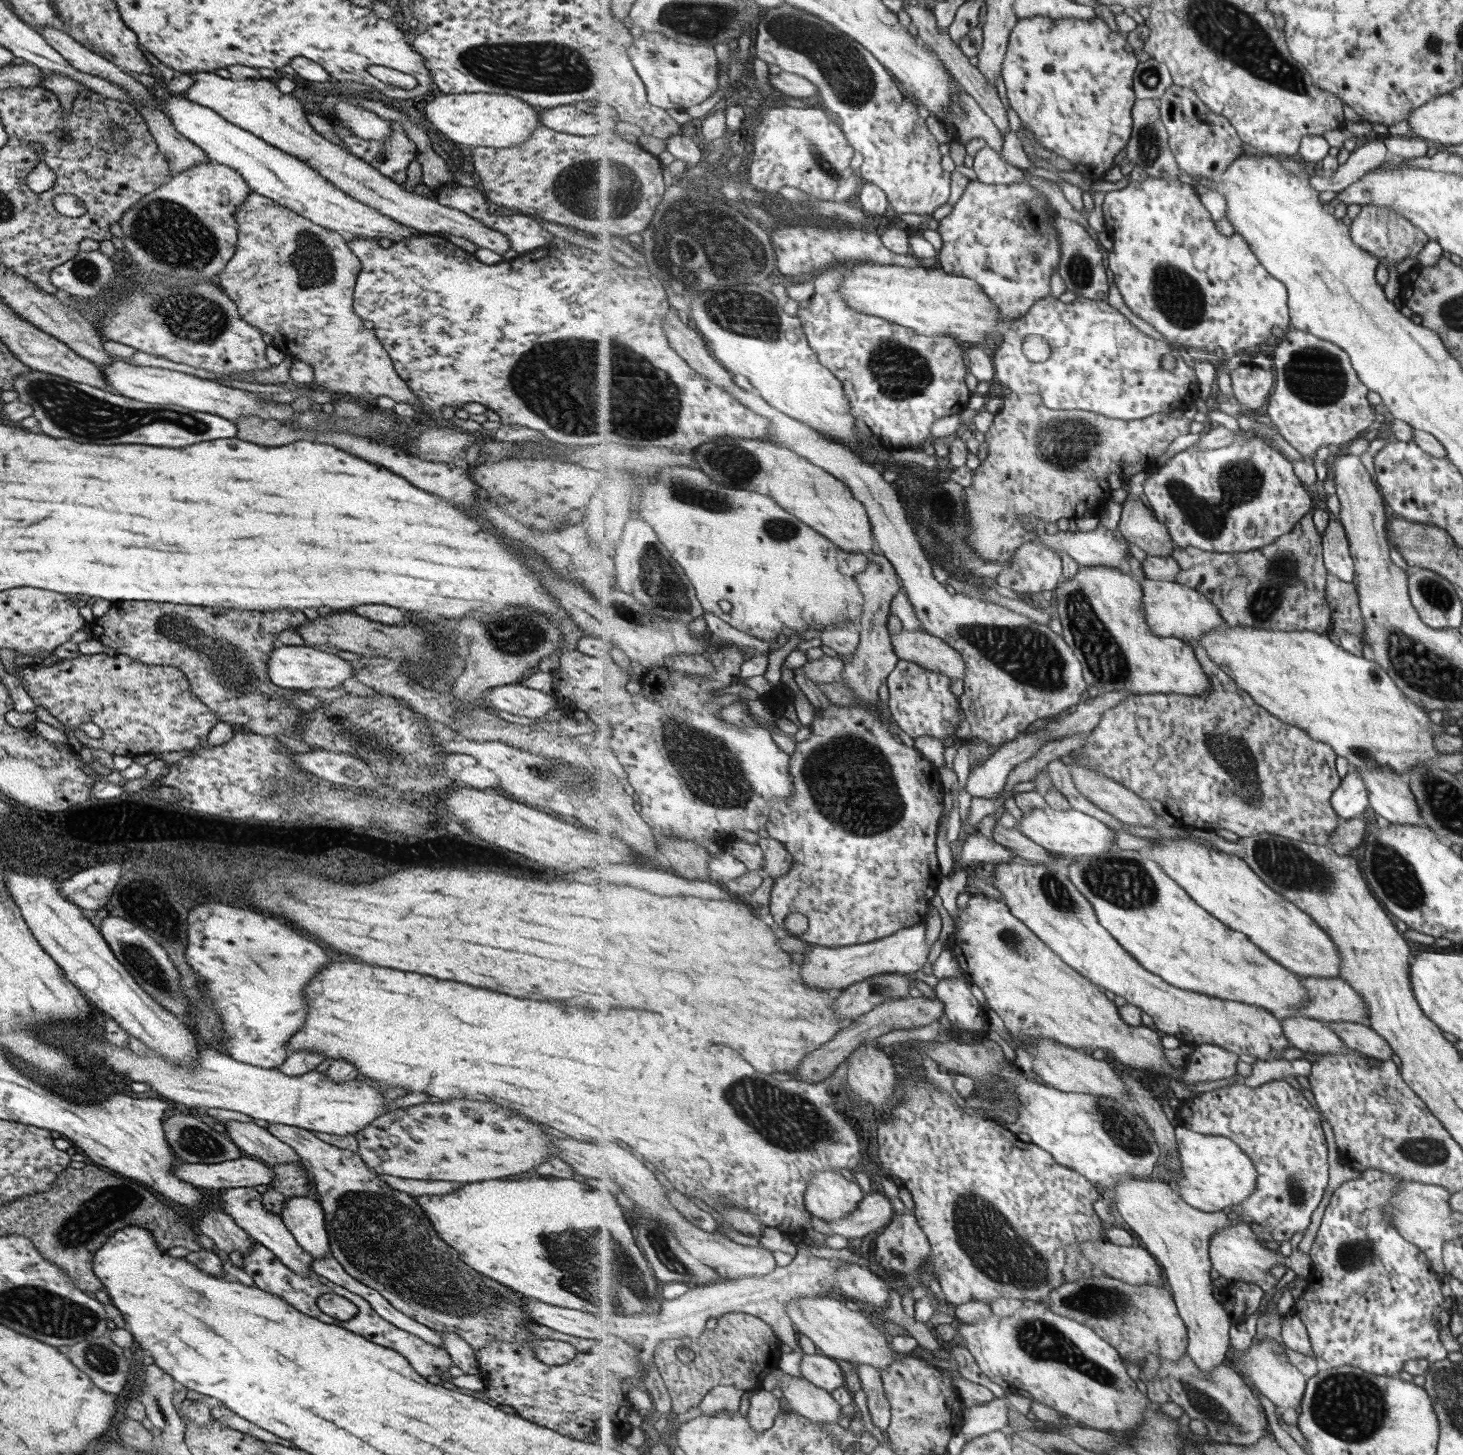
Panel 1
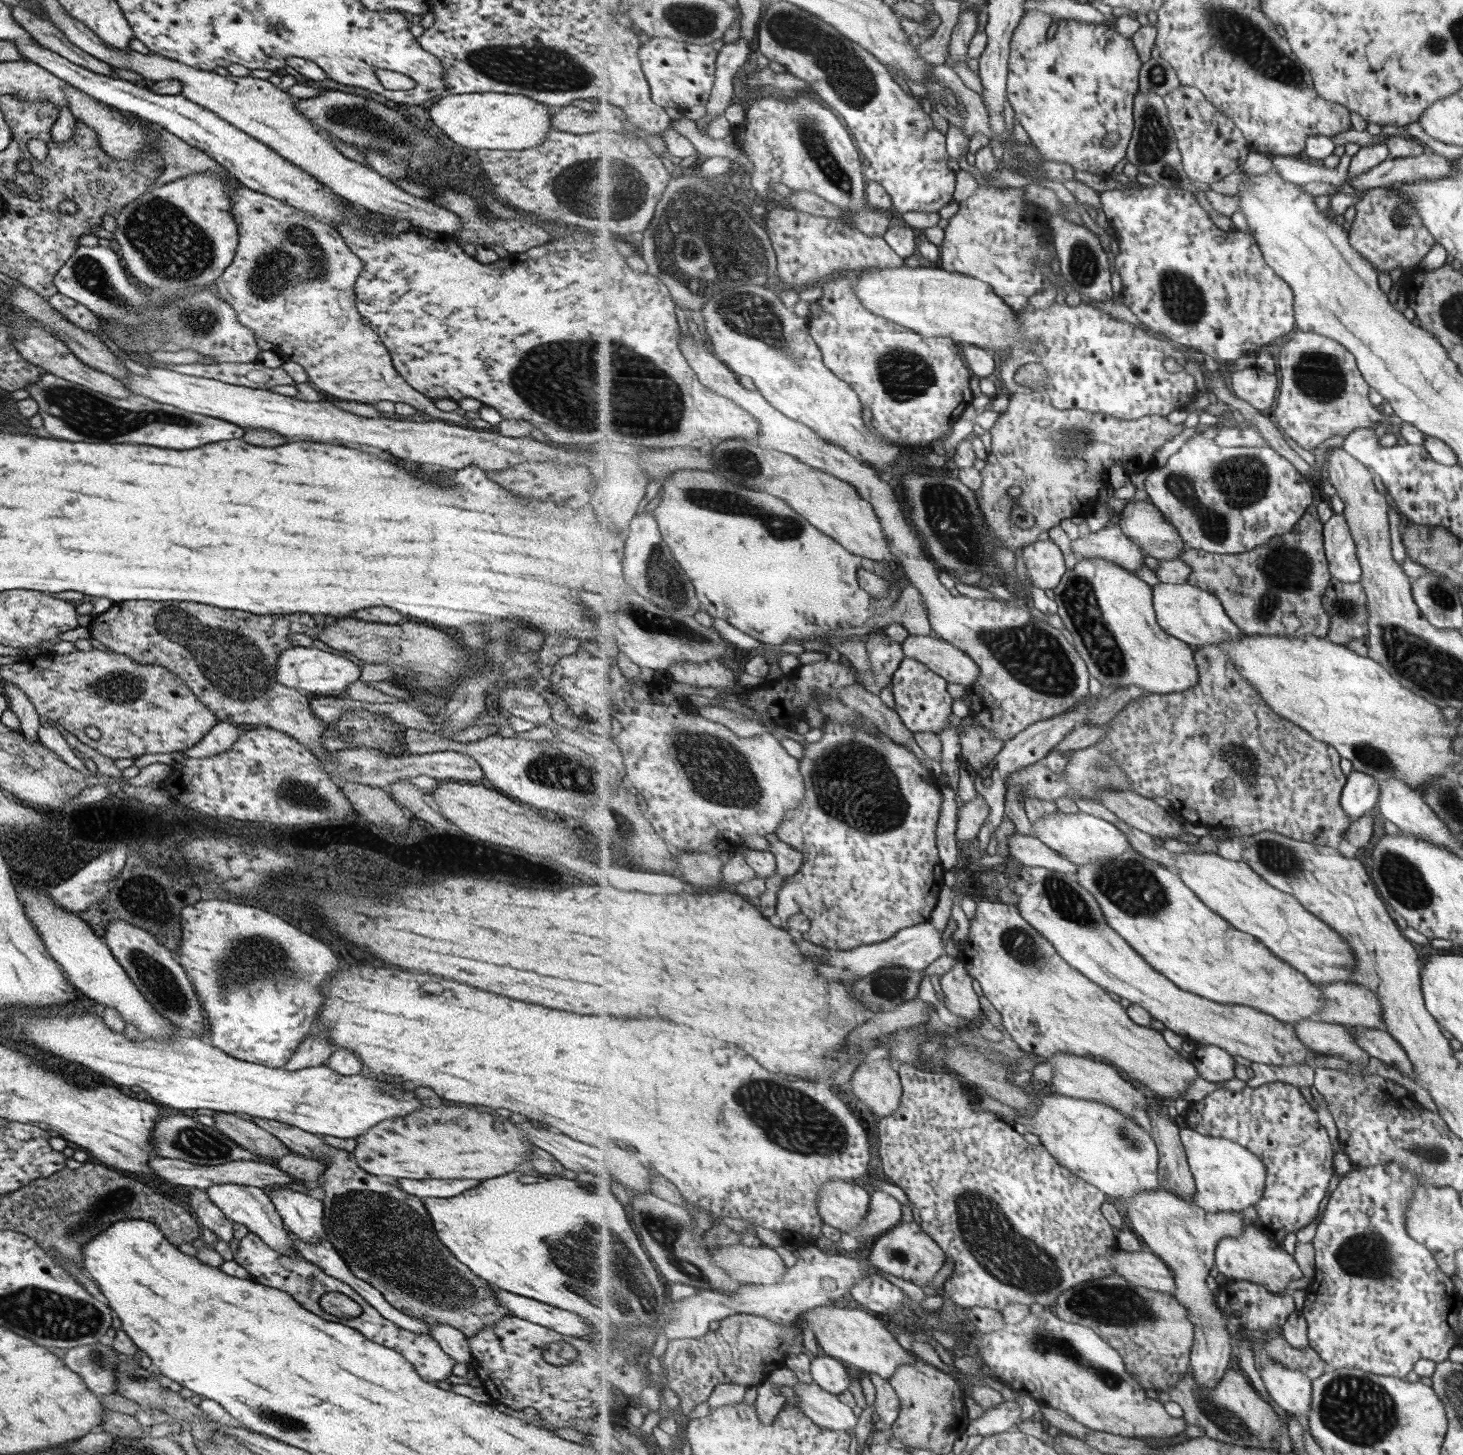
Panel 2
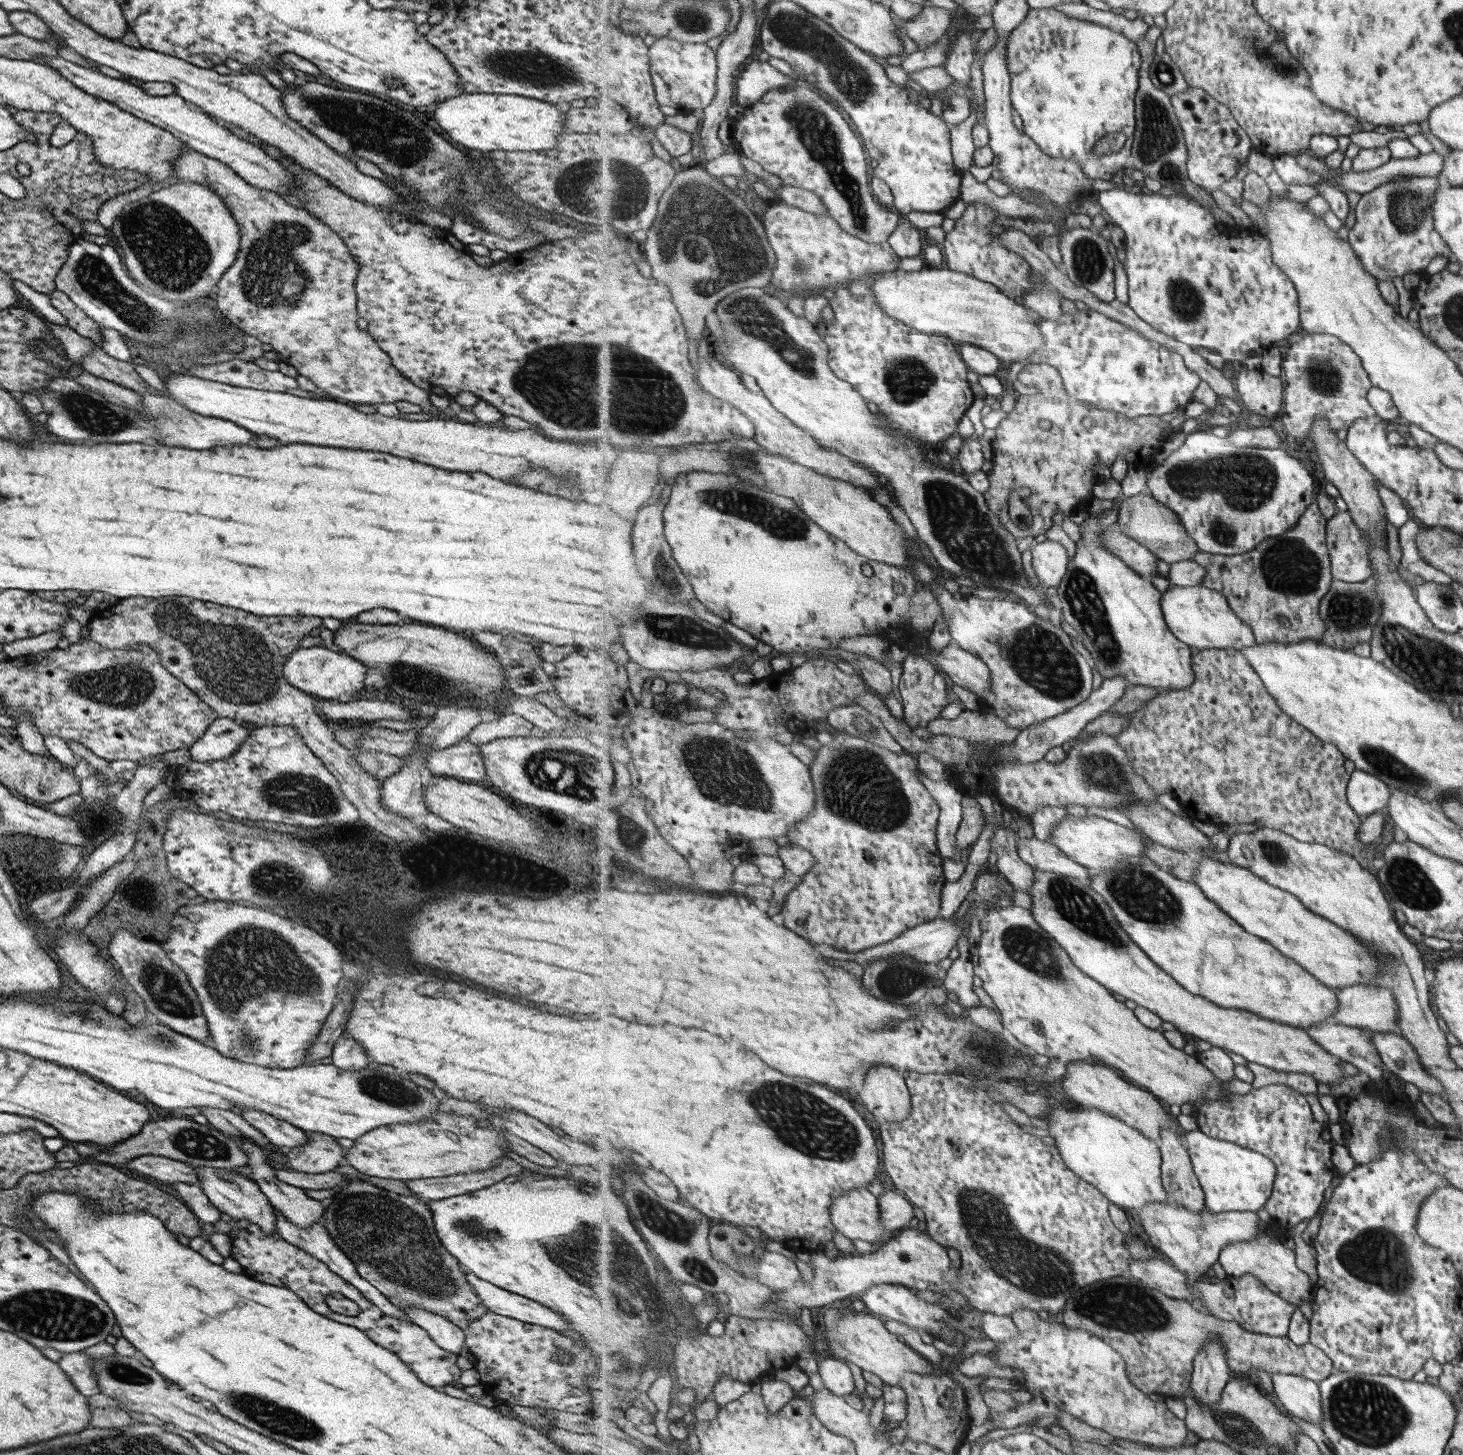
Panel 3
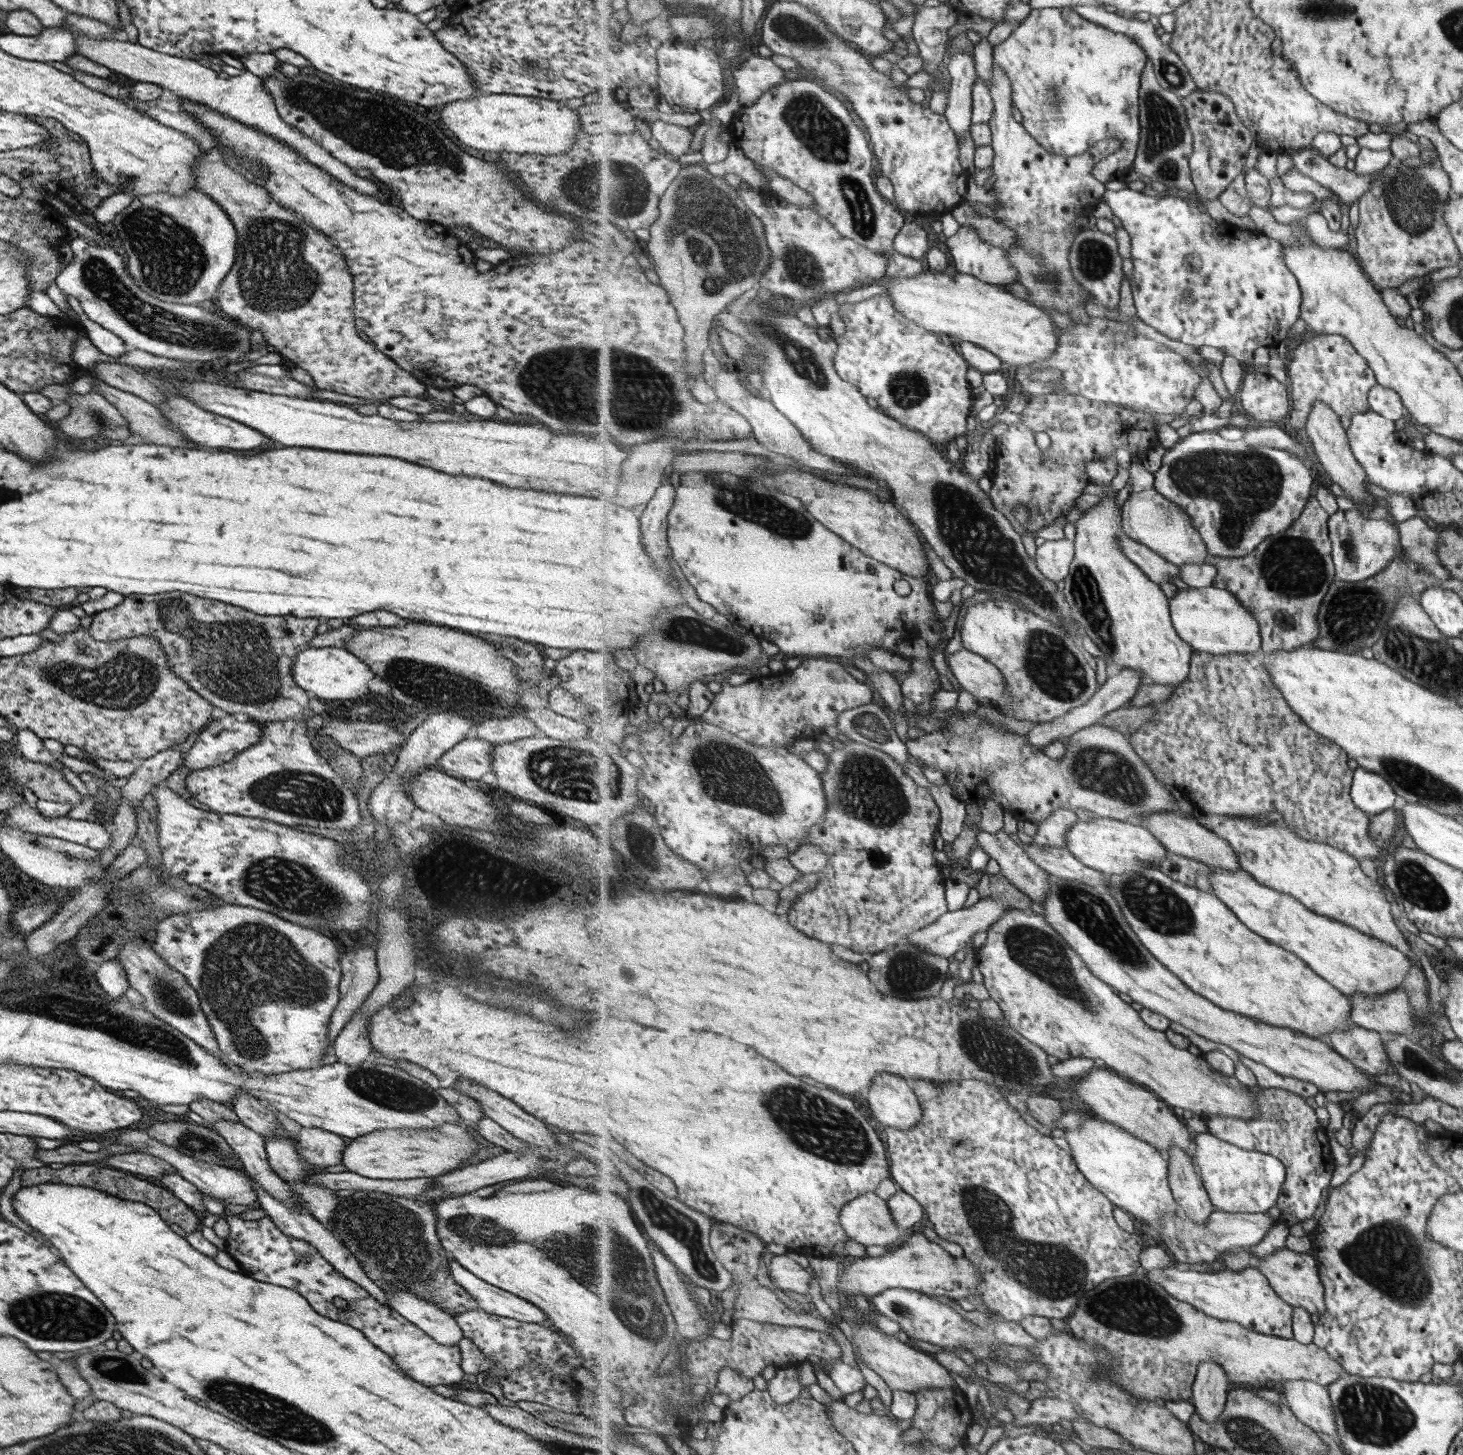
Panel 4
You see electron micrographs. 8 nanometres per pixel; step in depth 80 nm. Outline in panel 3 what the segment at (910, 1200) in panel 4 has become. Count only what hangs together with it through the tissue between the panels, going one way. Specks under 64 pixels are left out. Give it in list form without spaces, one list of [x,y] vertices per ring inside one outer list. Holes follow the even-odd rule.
[[[885,1190],[879,1198],[883,1228],[890,1231],[909,1228],[915,1218],[914,1204],[898,1190]]]

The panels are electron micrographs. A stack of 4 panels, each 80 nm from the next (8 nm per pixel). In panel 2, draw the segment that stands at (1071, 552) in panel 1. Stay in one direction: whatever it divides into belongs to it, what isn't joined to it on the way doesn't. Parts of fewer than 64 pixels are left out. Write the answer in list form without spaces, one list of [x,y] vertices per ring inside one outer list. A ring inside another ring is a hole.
[[[1117,523],[1090,533],[1087,538],[1072,540],[1073,550],[1080,558],[1100,558],[1116,562],[1132,572],[1145,566],[1145,552],[1135,541],[1123,534]]]

